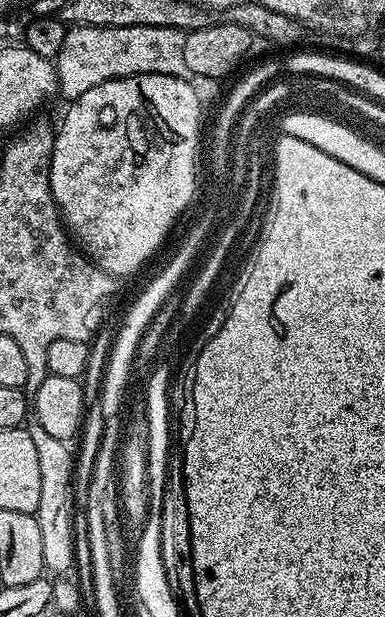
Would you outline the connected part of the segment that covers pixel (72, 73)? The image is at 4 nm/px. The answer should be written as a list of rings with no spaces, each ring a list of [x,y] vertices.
[[[72,26],[57,59],[59,94],[74,100],[94,85],[111,78],[134,74],[161,73],[187,78],[185,40],[187,34],[177,28],[97,28]]]

